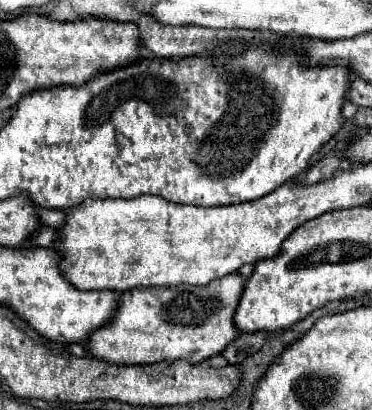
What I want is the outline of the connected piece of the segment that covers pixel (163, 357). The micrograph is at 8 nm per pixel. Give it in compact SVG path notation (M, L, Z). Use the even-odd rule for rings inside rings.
M230 273L226 277L218 277L210 281L208 285L172 285L172 287L134 287L124 291L118 297L118 309L114 317L102 325L100 329L94 329L88 339L82 343L98 361L104 363L116 363L116 365L146 365L146 363L158 363L158 361L170 361L170 359L186 359L192 363L200 363L204 359L210 359L224 351L224 347L238 337L240 331L234 329L234 309L238 305L238 299L244 289L244 279L238 273Z

